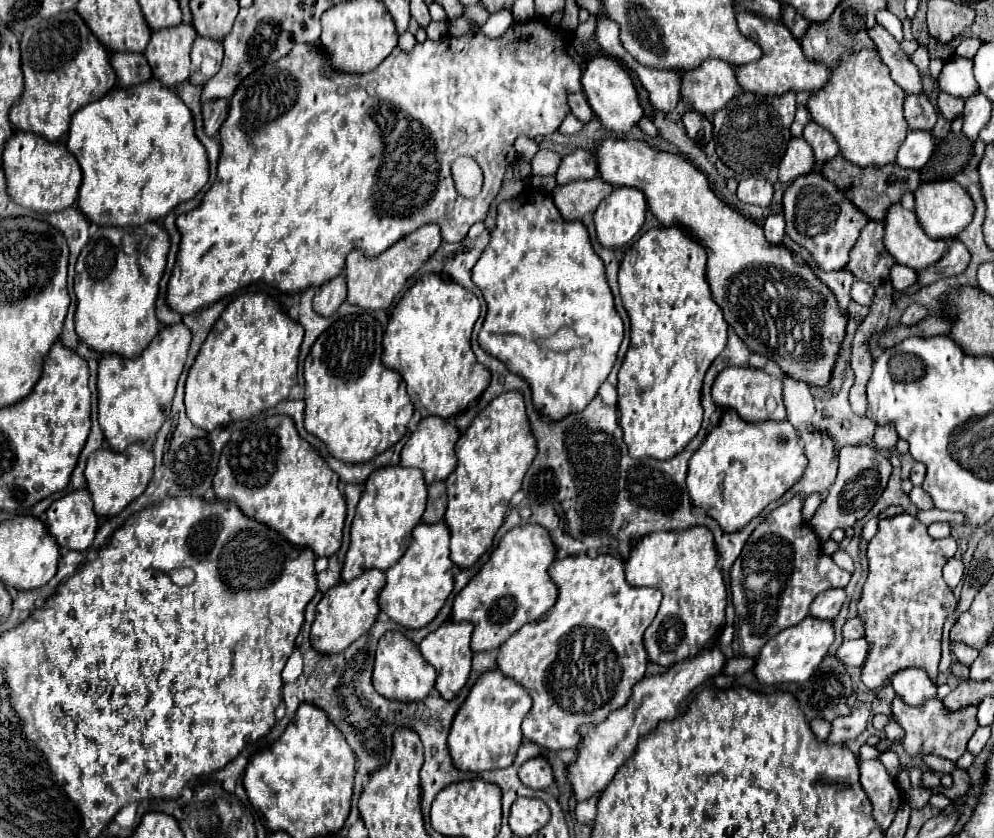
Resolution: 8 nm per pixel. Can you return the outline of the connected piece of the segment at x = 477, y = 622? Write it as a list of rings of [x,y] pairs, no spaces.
[[[518,525],[500,539],[490,559],[454,597],[452,605],[452,621],[470,621],[474,625],[472,651],[498,649],[522,625],[546,615],[558,595],[548,575],[554,555],[556,549],[550,537],[538,525]]]

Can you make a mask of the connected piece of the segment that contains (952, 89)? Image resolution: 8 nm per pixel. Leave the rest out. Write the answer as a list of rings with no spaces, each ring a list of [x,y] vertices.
[[[954,55],[950,59],[952,61],[944,63],[944,69],[938,77],[940,91],[966,101],[966,99],[970,99],[972,95],[978,93],[978,83],[972,75],[972,61],[960,59],[958,55]]]

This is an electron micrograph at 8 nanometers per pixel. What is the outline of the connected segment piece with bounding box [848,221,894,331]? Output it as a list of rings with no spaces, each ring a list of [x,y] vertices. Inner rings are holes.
[[[868,221],[866,227],[862,229],[854,249],[850,251],[850,263],[848,263],[848,269],[854,273],[856,279],[862,279],[866,283],[870,283],[874,287],[874,299],[872,299],[872,305],[868,307],[870,313],[864,321],[864,327],[872,327],[874,331],[878,331],[888,315],[890,315],[890,307],[892,307],[892,285],[890,285],[890,277],[888,277],[888,269],[890,269],[890,263],[894,263],[894,257],[886,251],[884,243],[882,243],[882,235],[884,235],[884,227],[882,227],[882,221]]]

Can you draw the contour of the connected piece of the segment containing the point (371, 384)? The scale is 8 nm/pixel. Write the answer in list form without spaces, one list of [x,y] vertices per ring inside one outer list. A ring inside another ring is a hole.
[[[360,313],[360,315],[346,315],[346,317],[340,317],[338,321],[334,321],[330,325],[330,331],[326,331],[326,335],[320,335],[318,343],[314,343],[314,347],[310,349],[310,355],[308,355],[306,363],[304,363],[304,379],[306,379],[306,387],[304,387],[304,403],[306,403],[304,427],[306,427],[306,431],[310,435],[318,437],[328,447],[330,455],[334,455],[336,459],[340,459],[344,463],[366,463],[366,461],[374,459],[376,455],[384,453],[386,449],[390,449],[392,445],[396,445],[404,437],[408,421],[414,415],[414,405],[410,401],[410,395],[406,393],[406,383],[404,383],[402,375],[398,371],[392,371],[392,369],[384,367],[382,361],[380,361],[380,355],[382,355],[382,325],[370,313]]]

